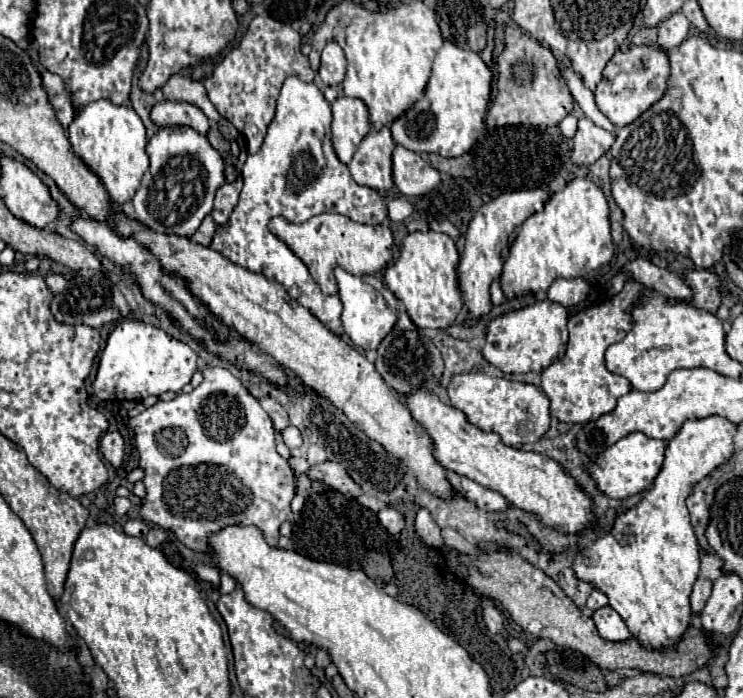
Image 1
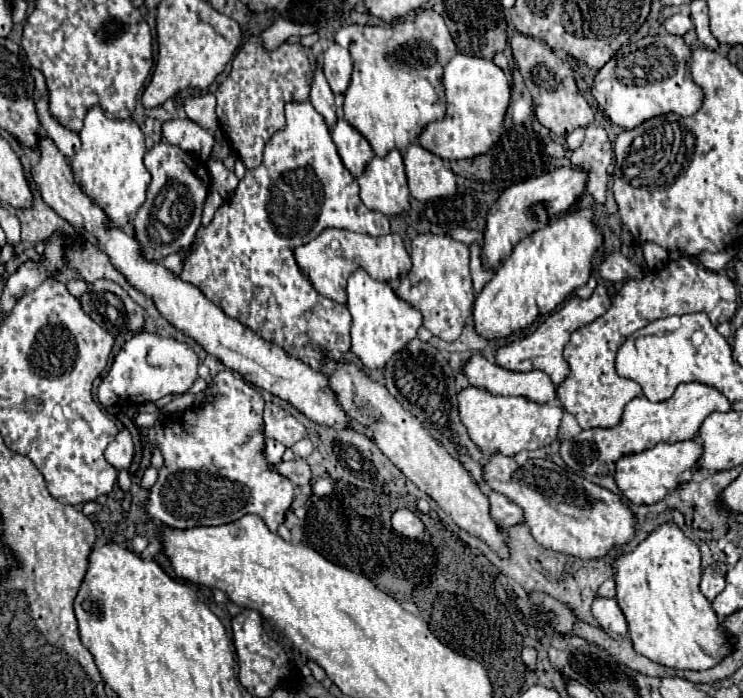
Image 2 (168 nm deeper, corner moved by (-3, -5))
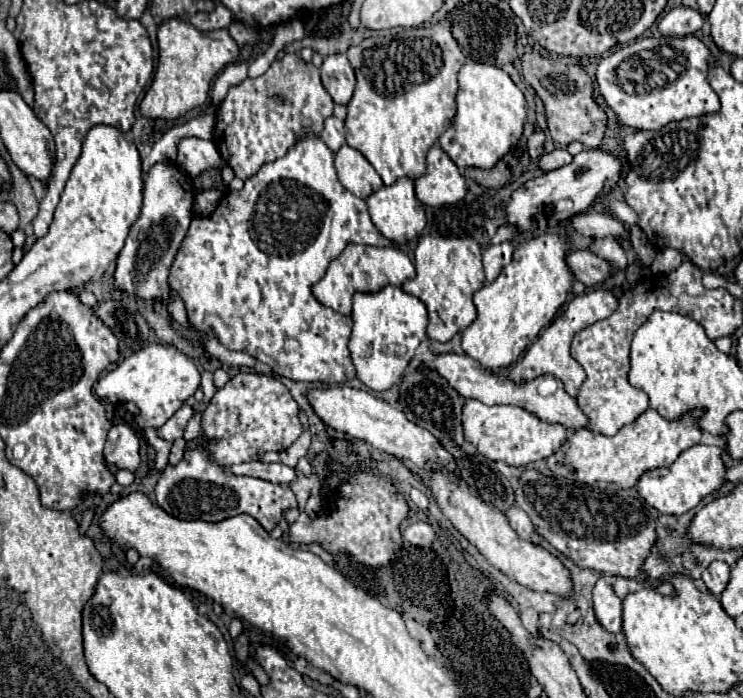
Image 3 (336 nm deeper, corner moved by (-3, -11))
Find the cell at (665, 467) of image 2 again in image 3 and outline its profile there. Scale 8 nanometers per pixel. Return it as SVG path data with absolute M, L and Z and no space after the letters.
M693 445L685 449L679 459L671 467L661 467L647 471L639 483L639 495L657 511L665 515L683 515L699 505L703 497L721 489L727 483L725 479L725 463L723 463L723 449L715 445Z

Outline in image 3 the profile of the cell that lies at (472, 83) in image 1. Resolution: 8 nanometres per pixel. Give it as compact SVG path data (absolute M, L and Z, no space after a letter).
M468 61L459 71L457 115L437 143L459 169L491 169L519 143L525 119L527 99L511 77L501 67Z

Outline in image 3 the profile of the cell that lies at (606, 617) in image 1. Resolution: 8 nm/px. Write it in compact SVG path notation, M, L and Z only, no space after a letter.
M603 575L599 577L599 581L593 587L593 605L595 605L595 615L597 615L599 623L607 631L611 631L611 633L621 631L621 615L623 615L621 599L615 595L613 587L605 581Z

